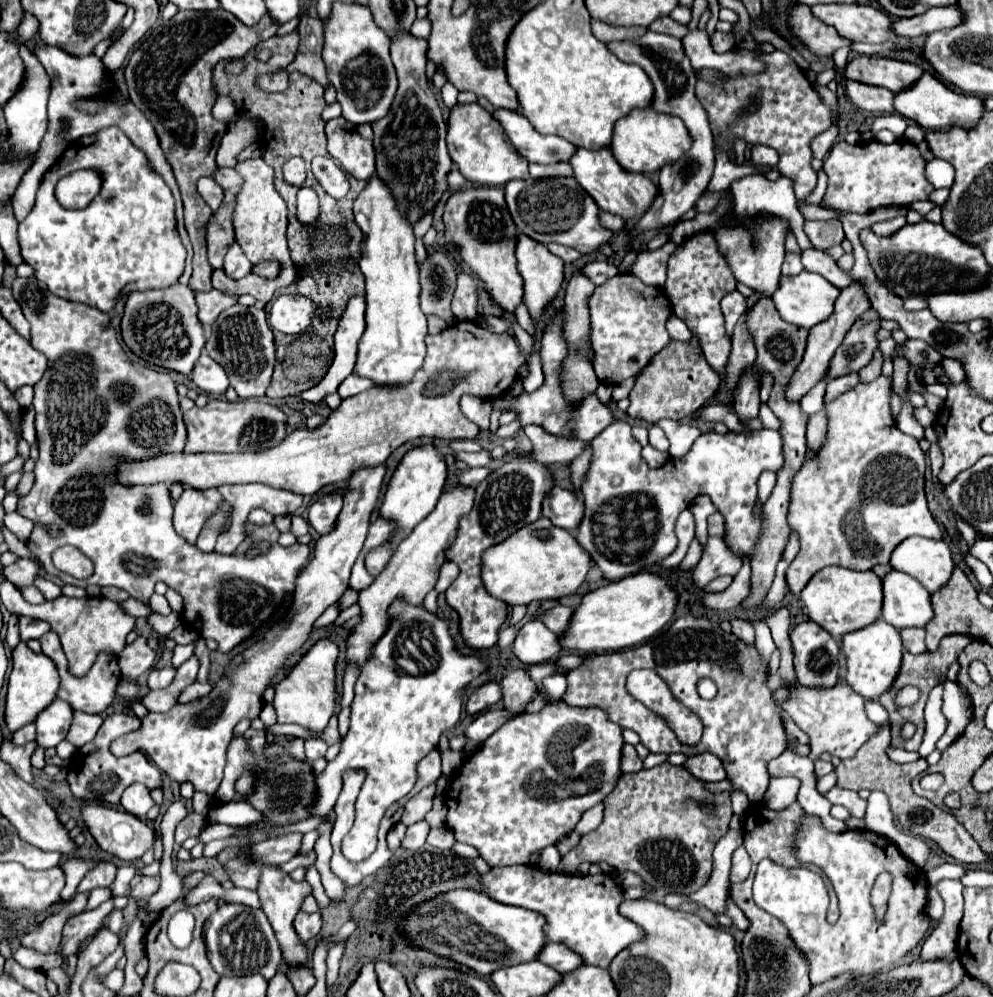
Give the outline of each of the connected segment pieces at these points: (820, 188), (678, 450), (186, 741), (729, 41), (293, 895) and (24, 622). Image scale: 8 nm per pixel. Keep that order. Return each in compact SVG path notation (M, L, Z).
M820 170L820 172L818 172L818 186L816 186L816 190L812 192L812 196L810 196L806 202L808 202L808 204L818 204L818 202L822 200L824 192L826 192L826 174Z
M660 420L653 425L660 426L666 432L666 436L670 440L670 450L668 452L674 458L682 458L684 454L688 454L692 444L700 436L700 430L696 426L690 426L690 424L678 424L678 422L672 422L672 420Z
M386 464L362 466L352 472L344 494L344 508L336 520L336 526L330 534L320 536L320 540L316 542L312 558L300 572L300 578L296 582L296 592L294 592L294 604L290 612L284 616L284 620L274 624L266 632L264 640L260 640L258 644L242 652L238 658L234 658L232 664L226 668L228 676L222 678L208 696L188 704L176 704L174 708L162 714L148 712L140 720L142 724L138 730L118 736L110 744L110 752L114 756L118 754L118 750L142 750L170 780L178 784L192 782L194 790L214 796L214 792L222 782L222 772L226 766L226 748L232 740L234 726L242 718L256 718L260 714L264 706L262 694L268 682L274 678L278 668L286 662L286 658L296 648L300 648L302 642L308 638L316 618L330 604L340 600L340 596L348 590L350 570L364 546L368 526L370 526L370 516L376 508L384 474L386 474Z
M716 31L711 36L711 45L716 53L724 53L735 47L735 39L733 33L723 33Z
M262 866L260 874L260 884L258 884L258 894L262 900L264 914L268 916L268 922L272 924L276 938L282 946L282 958L284 964L306 964L306 946L300 942L300 938L294 932L292 920L300 910L300 904L304 902L304 896L312 894L312 888L308 882L294 882L286 872L282 872L278 866Z
M20 616L18 618L18 624L20 624L20 636L22 636L24 642L28 642L32 638L40 638L44 632L50 630L50 624L48 622L26 618L26 616Z

